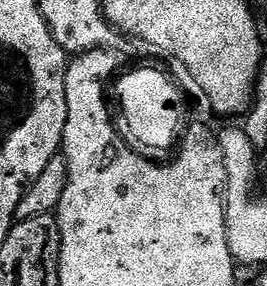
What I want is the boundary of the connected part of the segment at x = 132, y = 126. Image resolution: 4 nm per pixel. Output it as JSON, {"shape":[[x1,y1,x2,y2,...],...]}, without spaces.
{"shape":[[143,67,125,74,117,83,125,127,130,137,147,149,167,149,180,138,185,103,178,87,161,71]]}

